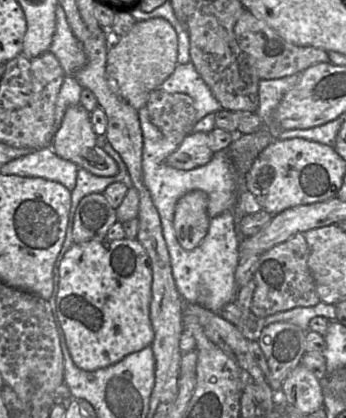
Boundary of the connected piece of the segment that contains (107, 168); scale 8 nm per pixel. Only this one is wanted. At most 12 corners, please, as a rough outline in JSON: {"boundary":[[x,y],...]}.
{"boundary":[[67,108],[52,142],[61,158],[99,177],[117,175],[91,114]]}

